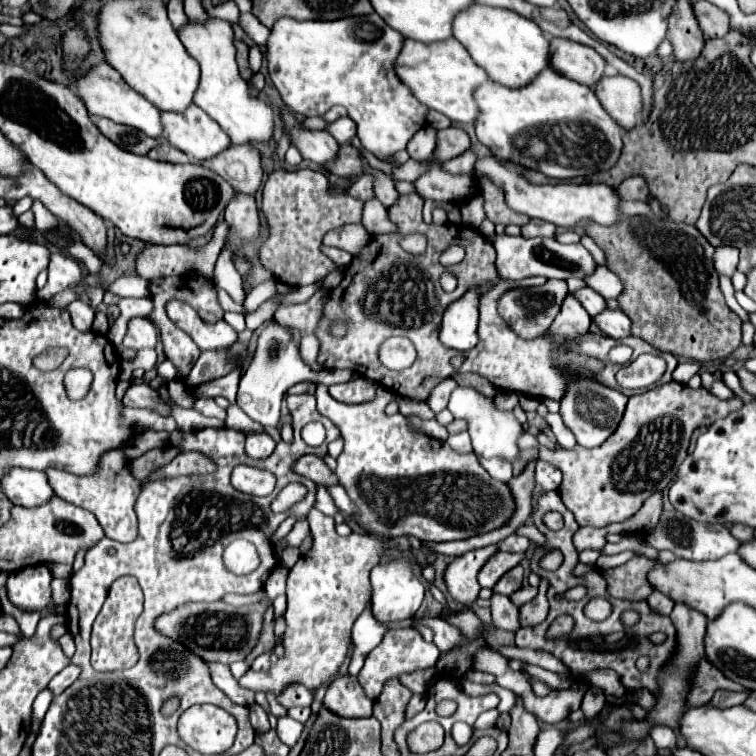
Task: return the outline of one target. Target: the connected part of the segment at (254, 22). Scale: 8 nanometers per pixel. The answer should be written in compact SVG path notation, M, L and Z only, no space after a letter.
M241 14L239 24L241 24L241 28L255 40L255 44L259 44L259 46L265 46L265 44L267 44L269 28L263 26L253 14Z

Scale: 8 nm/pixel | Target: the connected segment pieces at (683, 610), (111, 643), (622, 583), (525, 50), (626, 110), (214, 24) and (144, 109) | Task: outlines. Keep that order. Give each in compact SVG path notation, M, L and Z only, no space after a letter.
M675 604L673 612L671 612L671 618L673 618L673 624L677 628L677 650L675 650L675 656L673 656L673 662L669 662L669 666L665 666L665 670L657 676L657 680L661 682L661 698L657 700L657 706L655 710L649 714L649 720L655 722L655 724L667 724L671 728L677 726L677 722L681 720L681 712L683 712L683 698L685 698L685 692L687 692L687 680L689 680L689 674L693 670L693 666L701 660L703 656L703 640L705 640L705 630L707 630L707 618L689 608L687 604Z
M133 576L117 578L111 584L109 600L103 604L91 634L91 666L97 672L109 672L109 670L125 670L137 662L137 648L133 644L133 622L137 614L141 614L141 588L139 582Z
M635 556L623 566L603 570L603 576L609 582L609 592L615 598L625 598L625 600L645 600L653 586L647 580L649 570L655 566L655 560L649 560L645 556Z
M483 4L469 6L469 10L465 10L465 14L459 14L457 22L453 22L453 36L467 48L475 64L487 70L493 82L507 88L523 88L551 66L549 38L533 20L521 18L511 10Z
M605 76L595 88L597 98L603 108L625 128L633 130L643 112L643 100L639 92L639 84L625 76Z
M211 18L205 24L189 22L179 32L179 40L201 66L201 80L193 102L229 134L233 144L271 142L277 114L269 102L261 100L259 96L253 98L249 92L249 84L241 78L235 62L235 46L233 46L235 36L231 24L219 18Z
M97 64L85 78L77 84L77 94L85 102L89 114L109 118L117 124L125 124L131 128L137 128L145 132L147 136L161 140L163 138L163 124L161 124L161 110L151 104L147 98L143 98L139 92L135 92L117 70L113 70L109 64Z

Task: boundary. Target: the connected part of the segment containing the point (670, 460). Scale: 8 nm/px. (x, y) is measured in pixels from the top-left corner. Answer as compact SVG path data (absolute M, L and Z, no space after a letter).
M671 380L631 396L615 434L599 448L589 450L575 446L573 450L549 450L541 446L539 452L541 460L555 464L563 472L559 494L577 524L603 528L631 518L651 494L661 492L671 484L677 466L687 454L695 428L709 426L741 406L743 400L739 396L721 400L705 388L693 390Z

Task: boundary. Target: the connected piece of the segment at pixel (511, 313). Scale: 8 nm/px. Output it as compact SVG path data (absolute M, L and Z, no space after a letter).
M547 280L543 286L513 290L509 294L505 294L499 302L499 310L501 310L501 316L505 318L505 322L509 322L521 338L531 340L531 338L537 338L537 334L543 334L549 330L551 322L555 320L555 316L561 310L561 304L563 304L567 292L569 290L567 290L565 280Z

